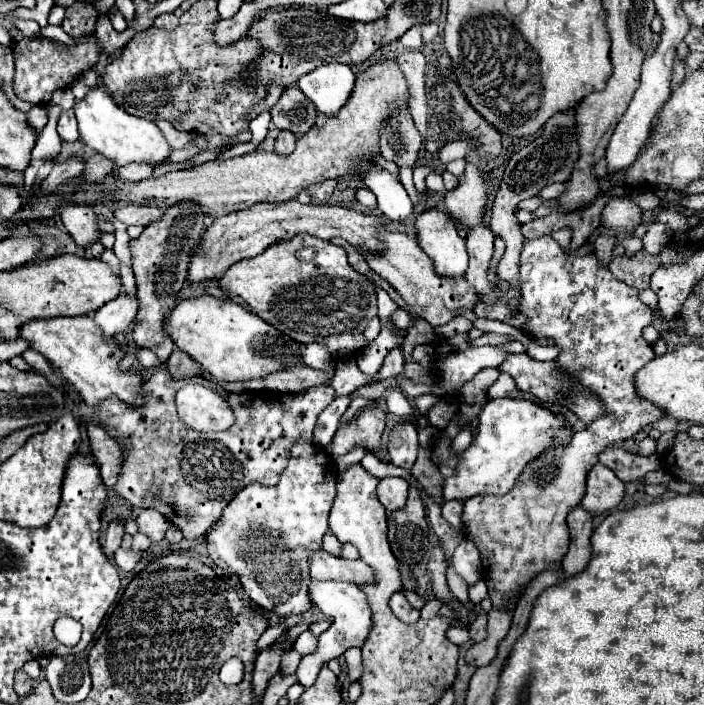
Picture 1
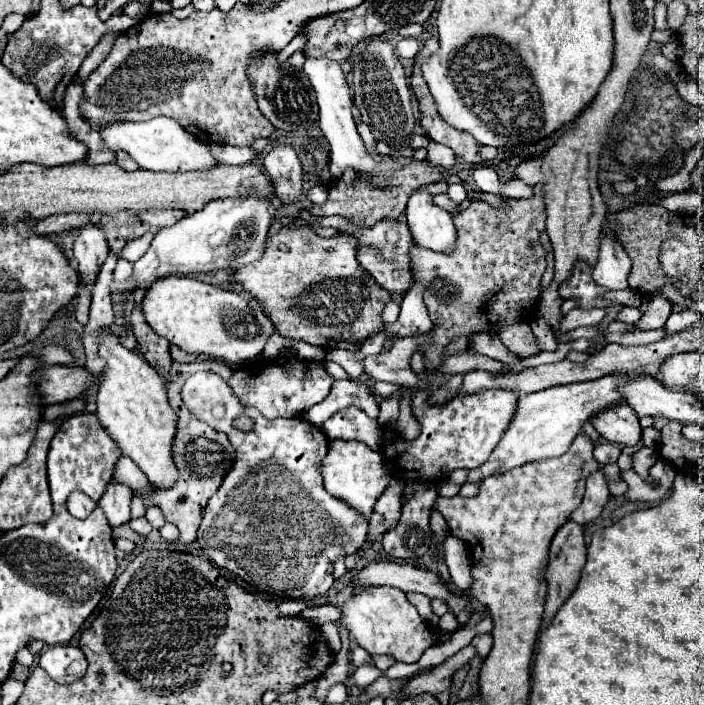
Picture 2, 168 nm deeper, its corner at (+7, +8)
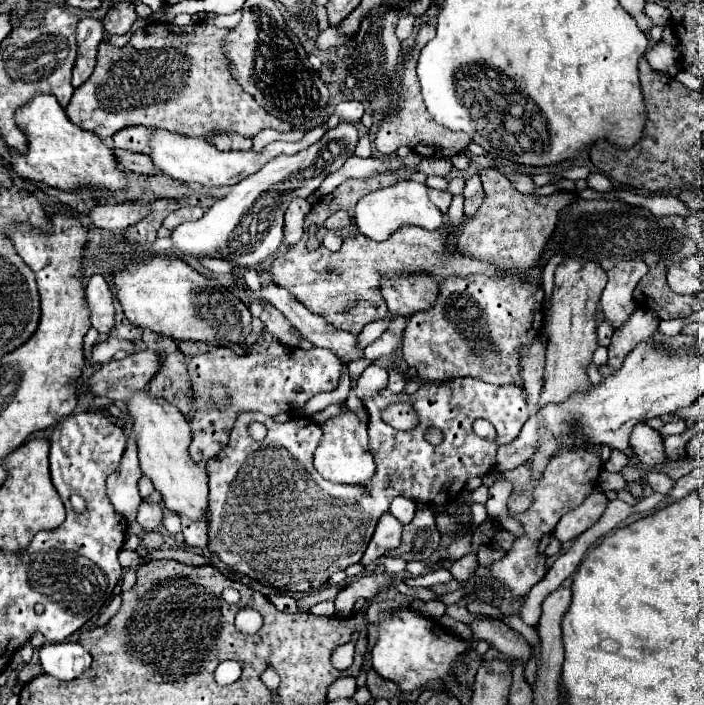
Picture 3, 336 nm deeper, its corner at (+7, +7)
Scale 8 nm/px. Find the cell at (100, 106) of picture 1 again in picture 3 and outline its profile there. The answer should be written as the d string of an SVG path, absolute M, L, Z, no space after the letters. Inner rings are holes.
M326 125L314 127L312 131L308 131L300 141L274 141L268 143L262 151L218 151L214 145L208 145L208 141L198 139L198 137L186 137L180 133L172 133L166 129L156 129L156 133L152 135L152 161L154 165L166 173L168 177L182 181L182 183L200 183L204 187L226 187L226 185L236 185L242 179L246 179L248 175L260 171L268 161L272 161L276 155L286 153L298 153L302 149L306 149L308 145L316 143L322 135L326 133Z

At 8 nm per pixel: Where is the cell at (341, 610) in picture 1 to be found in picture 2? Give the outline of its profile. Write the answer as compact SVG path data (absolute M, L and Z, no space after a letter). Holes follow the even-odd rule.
M388 586L364 588L360 594L352 594L342 606L340 620L324 622L320 634L326 640L332 654L340 652L340 626L346 628L350 640L360 644L370 654L390 654L400 662L418 662L422 652L432 646L432 634L426 622L420 618L416 606L412 606L402 590Z

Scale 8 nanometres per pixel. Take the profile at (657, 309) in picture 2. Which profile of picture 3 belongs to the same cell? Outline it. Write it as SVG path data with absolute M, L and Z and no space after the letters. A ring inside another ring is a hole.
M636 311L630 321L614 331L614 337L612 337L612 343L608 347L608 367L612 369L620 369L626 355L644 339L644 337L650 337L658 331L658 317L652 313L652 311Z

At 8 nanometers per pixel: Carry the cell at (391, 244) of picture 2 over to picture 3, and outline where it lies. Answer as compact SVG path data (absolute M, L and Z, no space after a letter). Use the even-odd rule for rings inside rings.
M428 275L392 277L390 281L382 281L382 295L392 315L412 317L414 313L428 311L438 293L440 285Z

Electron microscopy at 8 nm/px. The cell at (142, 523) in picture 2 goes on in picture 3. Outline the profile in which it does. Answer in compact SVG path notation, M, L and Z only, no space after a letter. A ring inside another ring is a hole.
M142 501L140 509L138 509L138 517L136 517L136 521L144 527L144 531L154 531L154 529L160 527L162 517L164 517L164 507L162 507L162 505Z

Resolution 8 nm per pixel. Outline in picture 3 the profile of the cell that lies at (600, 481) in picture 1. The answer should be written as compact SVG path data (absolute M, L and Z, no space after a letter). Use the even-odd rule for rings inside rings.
M598 491L590 493L580 507L572 509L570 513L566 513L560 519L552 537L560 543L568 543L568 541L576 539L580 533L590 529L602 517L606 505L608 505L608 499L604 497L604 493L598 493Z

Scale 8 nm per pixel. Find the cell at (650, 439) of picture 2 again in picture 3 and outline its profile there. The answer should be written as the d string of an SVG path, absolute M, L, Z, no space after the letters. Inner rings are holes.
M674 419L674 421L668 421L662 429L660 429L660 433L662 433L662 437L668 437L668 435L678 435L678 433L682 433L686 429L686 421L684 419Z

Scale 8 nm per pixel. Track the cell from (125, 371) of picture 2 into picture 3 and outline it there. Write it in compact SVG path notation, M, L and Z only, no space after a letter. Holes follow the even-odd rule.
M140 391L138 395L134 395L128 401L128 415L130 415L130 419L134 419L134 427L126 433L136 433L136 437L138 437L138 459L140 459L142 475L154 483L156 491L162 493L166 509L170 509L178 515L184 515L192 521L198 521L202 517L208 519L208 477L206 477L204 465L194 463L188 453L188 447L192 441L192 429L190 429L188 421L180 415L178 409L172 409L172 405L168 405L168 401L148 397L148 391Z

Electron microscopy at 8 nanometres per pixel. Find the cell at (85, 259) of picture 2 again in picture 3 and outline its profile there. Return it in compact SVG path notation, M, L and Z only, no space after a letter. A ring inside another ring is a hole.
M92 275L86 285L86 299L90 305L90 319L92 327L100 333L110 333L114 329L114 313L112 307L114 295L110 293L110 287L102 275Z

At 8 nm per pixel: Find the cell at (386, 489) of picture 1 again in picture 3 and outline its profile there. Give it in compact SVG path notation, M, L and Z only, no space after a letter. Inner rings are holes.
M386 513L380 519L380 525L376 527L376 533L374 533L364 557L360 559L360 563L370 565L376 559L380 559L386 551L396 549L400 545L400 535L402 535L402 525L390 513Z

